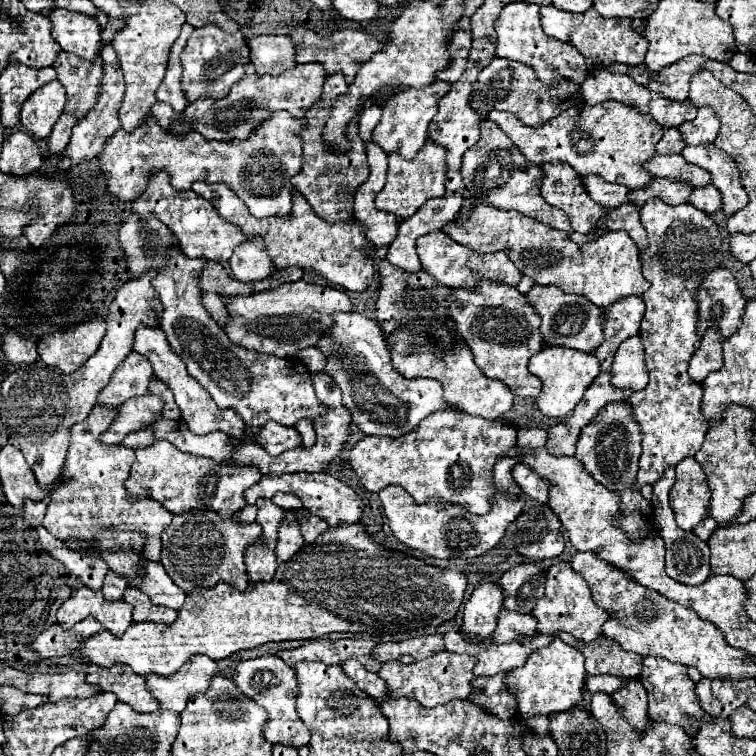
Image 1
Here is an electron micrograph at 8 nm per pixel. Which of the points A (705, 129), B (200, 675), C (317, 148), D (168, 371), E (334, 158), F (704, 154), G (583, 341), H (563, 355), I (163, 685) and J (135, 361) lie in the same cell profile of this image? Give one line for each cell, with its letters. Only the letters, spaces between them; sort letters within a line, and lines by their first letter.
A
B I
C E
D
F
G
H
J

